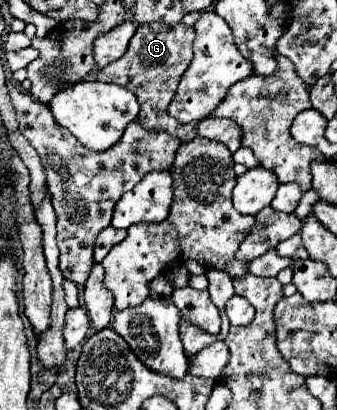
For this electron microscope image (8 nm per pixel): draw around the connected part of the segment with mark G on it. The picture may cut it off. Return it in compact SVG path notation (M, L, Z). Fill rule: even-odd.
M150 22L150 24L140 24L136 34L132 36L128 50L122 58L110 62L108 66L100 68L96 72L96 78L100 82L112 82L118 86L124 86L132 90L140 104L140 124L148 130L168 130L168 134L176 134L182 138L182 142L194 140L196 136L206 136L210 140L222 142L228 146L230 152L240 148L242 140L242 130L236 122L230 118L206 118L200 122L190 122L188 126L178 124L176 118L168 114L168 104L174 98L174 92L178 88L178 82L182 74L186 72L188 64L192 62L192 42L194 42L194 28L180 24L168 26L164 22Z

